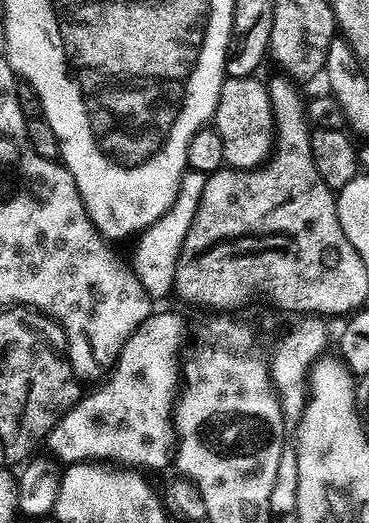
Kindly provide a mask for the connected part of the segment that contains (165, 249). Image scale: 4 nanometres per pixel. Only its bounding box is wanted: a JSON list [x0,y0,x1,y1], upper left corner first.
[132,171,205,301]

